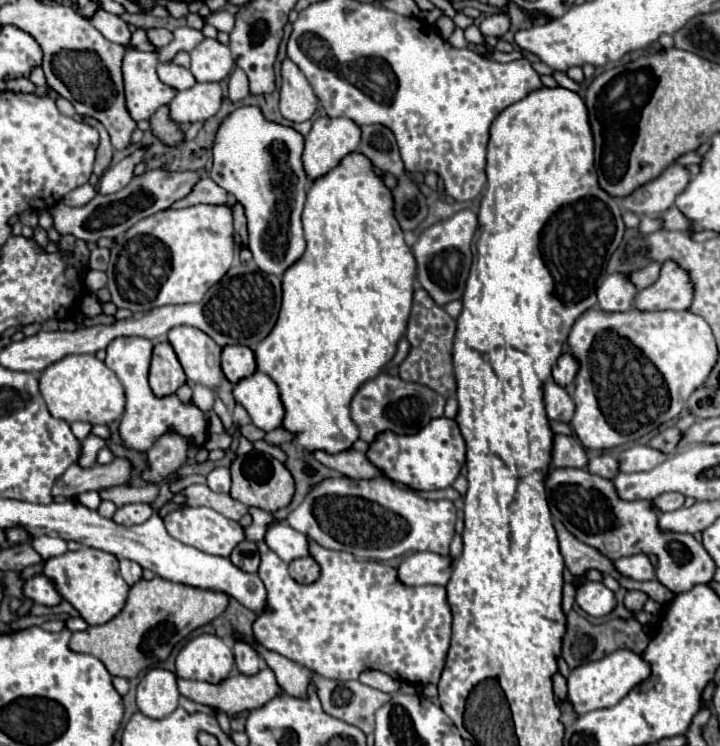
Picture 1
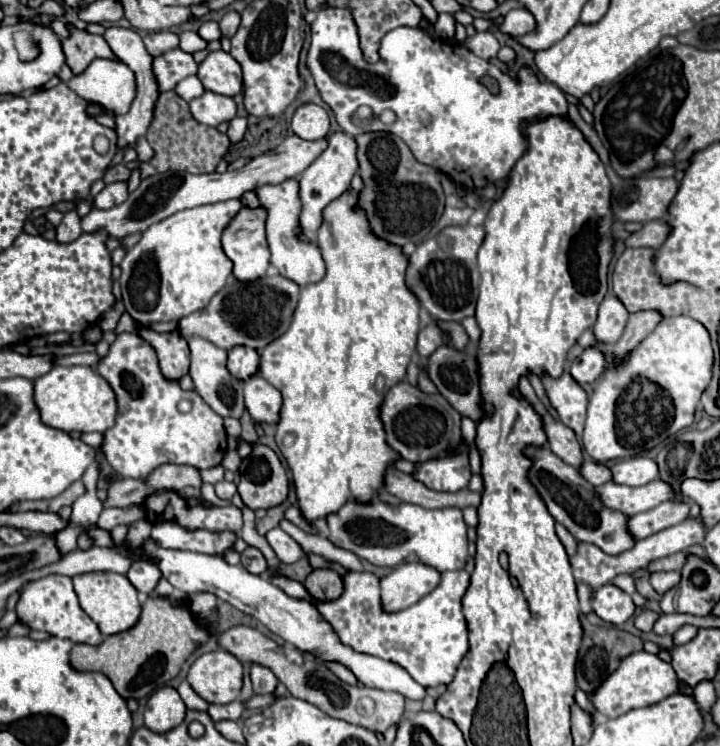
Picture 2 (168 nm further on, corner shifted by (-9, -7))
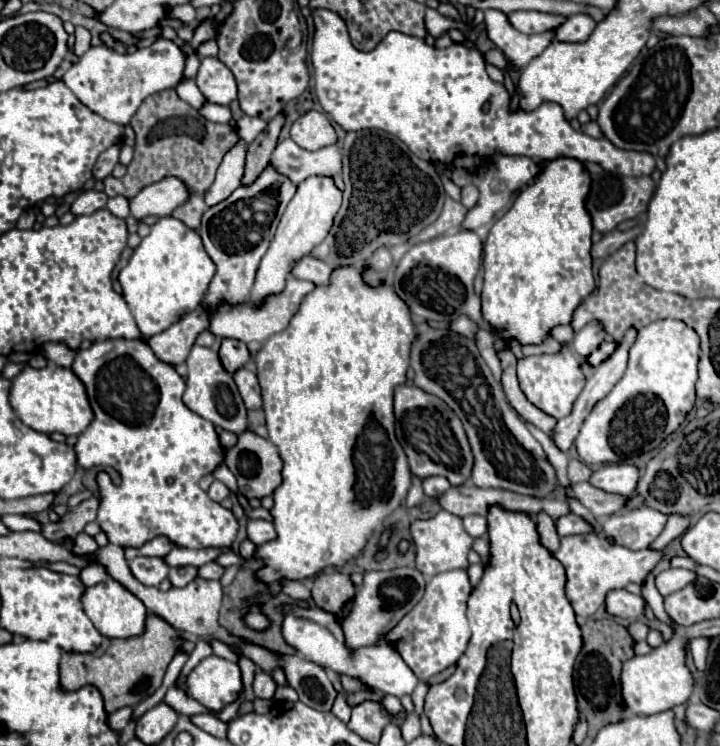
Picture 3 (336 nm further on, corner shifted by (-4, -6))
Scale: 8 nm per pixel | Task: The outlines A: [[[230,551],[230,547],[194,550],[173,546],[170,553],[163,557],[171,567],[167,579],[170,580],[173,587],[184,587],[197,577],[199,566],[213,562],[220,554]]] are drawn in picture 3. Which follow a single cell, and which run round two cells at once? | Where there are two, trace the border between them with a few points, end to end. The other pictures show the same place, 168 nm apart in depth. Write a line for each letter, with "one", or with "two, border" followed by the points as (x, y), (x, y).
A: two, border (171, 567), (189, 564), (193, 565), (196, 569)

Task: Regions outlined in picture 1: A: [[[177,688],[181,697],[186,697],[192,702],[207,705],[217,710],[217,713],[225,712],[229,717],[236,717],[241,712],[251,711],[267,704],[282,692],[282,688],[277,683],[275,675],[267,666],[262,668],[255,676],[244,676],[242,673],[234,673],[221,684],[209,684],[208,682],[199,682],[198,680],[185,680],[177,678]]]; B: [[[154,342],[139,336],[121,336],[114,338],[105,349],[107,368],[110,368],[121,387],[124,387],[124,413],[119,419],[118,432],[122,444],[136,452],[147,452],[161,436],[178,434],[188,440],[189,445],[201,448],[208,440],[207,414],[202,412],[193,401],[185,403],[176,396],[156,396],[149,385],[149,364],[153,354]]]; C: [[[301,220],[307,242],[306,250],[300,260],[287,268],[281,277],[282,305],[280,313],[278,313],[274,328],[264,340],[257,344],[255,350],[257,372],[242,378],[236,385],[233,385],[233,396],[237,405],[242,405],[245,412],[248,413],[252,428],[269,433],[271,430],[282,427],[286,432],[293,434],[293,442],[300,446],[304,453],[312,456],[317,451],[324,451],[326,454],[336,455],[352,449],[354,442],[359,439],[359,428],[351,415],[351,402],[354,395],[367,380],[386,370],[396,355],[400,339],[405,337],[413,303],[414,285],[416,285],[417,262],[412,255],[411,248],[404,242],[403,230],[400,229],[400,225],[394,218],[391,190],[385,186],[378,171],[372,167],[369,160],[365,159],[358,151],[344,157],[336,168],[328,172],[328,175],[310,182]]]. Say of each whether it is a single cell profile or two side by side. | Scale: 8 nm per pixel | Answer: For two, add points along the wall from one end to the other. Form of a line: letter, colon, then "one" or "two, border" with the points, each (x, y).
A: one
B: one
C: two, border (257, 371), (266, 374), (279, 392), (284, 406), (281, 426)

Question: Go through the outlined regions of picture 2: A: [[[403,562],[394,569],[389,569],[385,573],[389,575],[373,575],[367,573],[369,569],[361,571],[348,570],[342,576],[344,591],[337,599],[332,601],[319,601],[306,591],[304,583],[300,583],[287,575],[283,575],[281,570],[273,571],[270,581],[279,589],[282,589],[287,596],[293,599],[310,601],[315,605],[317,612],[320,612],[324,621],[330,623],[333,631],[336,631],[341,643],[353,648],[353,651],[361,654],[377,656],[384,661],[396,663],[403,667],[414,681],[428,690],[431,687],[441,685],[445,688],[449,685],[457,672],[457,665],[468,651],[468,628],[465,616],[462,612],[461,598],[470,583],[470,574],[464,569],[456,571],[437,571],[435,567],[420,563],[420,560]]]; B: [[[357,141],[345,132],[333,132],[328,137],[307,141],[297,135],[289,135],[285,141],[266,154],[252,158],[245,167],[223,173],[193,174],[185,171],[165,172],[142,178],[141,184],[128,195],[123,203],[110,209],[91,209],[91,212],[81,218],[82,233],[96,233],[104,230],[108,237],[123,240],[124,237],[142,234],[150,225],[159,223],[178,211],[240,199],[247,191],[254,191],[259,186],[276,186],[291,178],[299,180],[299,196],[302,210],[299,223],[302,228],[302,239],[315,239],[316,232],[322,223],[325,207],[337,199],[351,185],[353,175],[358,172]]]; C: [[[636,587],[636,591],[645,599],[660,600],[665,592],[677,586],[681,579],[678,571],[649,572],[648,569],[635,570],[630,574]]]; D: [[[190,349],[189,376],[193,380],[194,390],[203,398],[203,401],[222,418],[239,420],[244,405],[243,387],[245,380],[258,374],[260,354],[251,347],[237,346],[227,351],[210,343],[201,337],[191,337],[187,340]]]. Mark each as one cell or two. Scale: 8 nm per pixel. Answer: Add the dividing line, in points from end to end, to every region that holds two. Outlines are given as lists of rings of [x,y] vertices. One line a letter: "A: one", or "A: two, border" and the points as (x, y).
A: two, border (442, 574), (434, 588), (417, 602), (400, 610), (386, 610), (381, 605), (381, 575)
B: two, border (326, 138), (326, 147), (298, 177)
C: two, border (650, 572), (648, 576), (650, 584), (661, 596)
D: two, border (228, 351), (226, 369), (242, 383)

